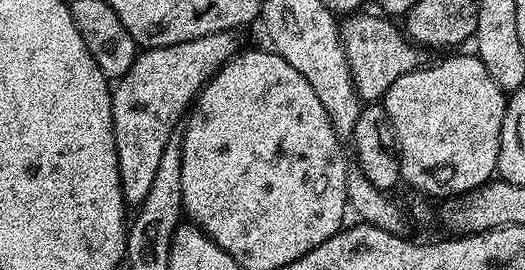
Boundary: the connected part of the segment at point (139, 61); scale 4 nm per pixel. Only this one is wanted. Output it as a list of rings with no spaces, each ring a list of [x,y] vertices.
[[[228,30],[227,32],[215,32],[211,36],[199,36],[199,40],[187,40],[183,44],[171,44],[167,48],[141,50],[136,60],[131,64],[131,68],[127,68],[127,72],[122,78],[116,79],[115,85],[111,90],[113,95],[113,135],[115,136],[117,163],[119,164],[119,184],[121,185],[121,191],[123,192],[126,203],[128,203],[130,207],[136,208],[140,206],[143,200],[147,200],[147,192],[151,189],[151,183],[155,180],[155,171],[159,165],[159,159],[163,157],[163,148],[167,148],[167,144],[178,133],[183,119],[188,115],[191,107],[194,105],[197,95],[201,93],[202,86],[204,86],[234,54],[238,53],[239,45],[237,46],[237,37],[238,35],[234,33],[234,31]]]

